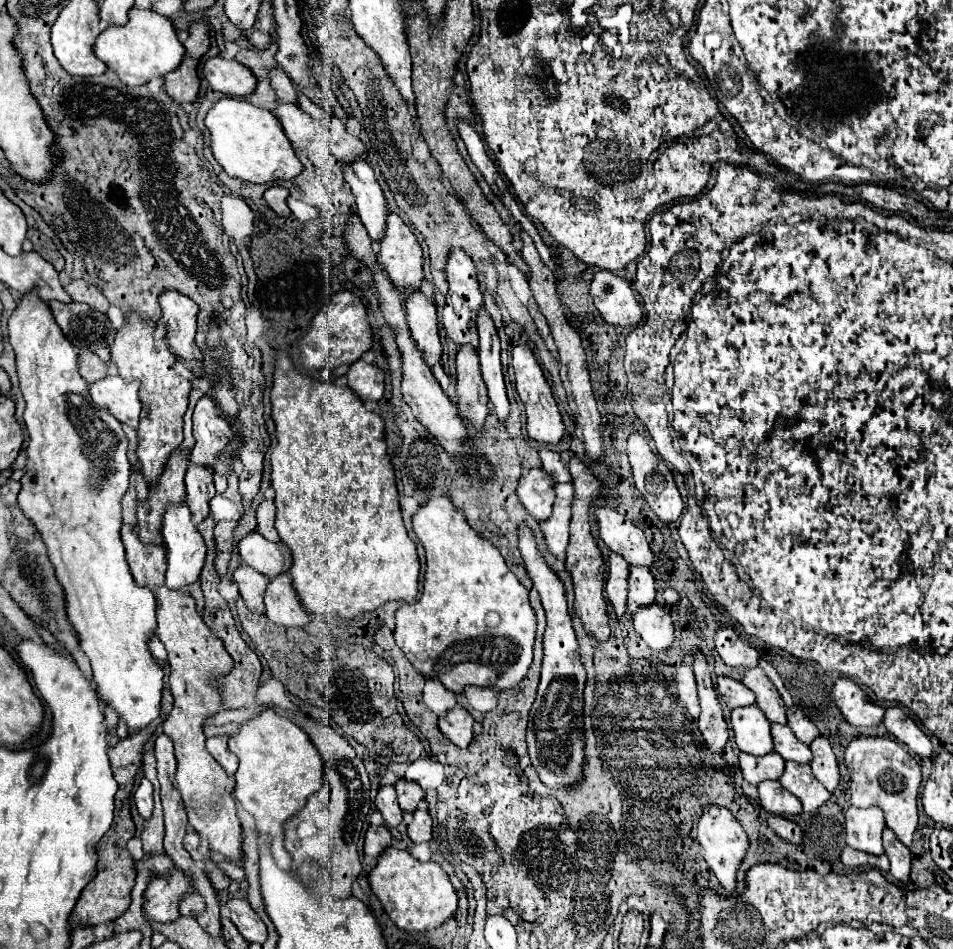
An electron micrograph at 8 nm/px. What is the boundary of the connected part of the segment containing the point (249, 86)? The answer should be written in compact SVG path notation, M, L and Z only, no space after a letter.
M221 56L209 58L203 66L203 74L213 90L239 98L247 96L257 86L257 78L249 68L237 60L225 60Z

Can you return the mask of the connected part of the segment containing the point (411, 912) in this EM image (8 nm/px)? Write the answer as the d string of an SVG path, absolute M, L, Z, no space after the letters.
M387 848L377 866L369 872L369 884L373 894L383 904L389 918L407 932L425 932L441 926L457 910L457 894L449 880L449 874L435 862L419 862L407 850Z

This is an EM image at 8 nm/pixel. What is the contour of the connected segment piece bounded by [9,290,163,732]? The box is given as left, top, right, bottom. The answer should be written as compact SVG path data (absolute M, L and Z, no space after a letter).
M29 290L27 294L23 294L21 302L17 304L15 312L11 314L9 318L9 340L11 340L11 346L15 350L15 356L17 356L17 374L19 374L19 388L23 392L23 398L27 402L25 406L25 412L23 412L23 422L25 422L25 428L29 432L29 446L27 446L27 454L29 454L29 460L27 460L27 472L25 476L21 478L21 492L19 492L19 506L23 510L23 514L27 518L31 518L31 522L37 526L37 530L41 532L43 536L43 542L47 544L49 548L49 558L57 570L57 578L67 594L67 614L69 614L69 620L71 624L75 626L75 630L79 632L81 636L81 650L89 656L91 660L91 668L93 668L93 678L99 686L99 694L103 696L105 702L109 702L117 716L123 718L129 726L129 732L135 732L139 728L145 728L153 718L159 716L159 704L161 704L161 688L163 688L163 670L161 666L155 664L155 658L151 656L151 652L147 650L147 638L153 636L153 630L157 626L155 622L155 596L153 592L149 592L149 588L143 588L143 586L137 586L133 582L133 576L129 574L129 566L125 564L125 548L123 548L123 542L121 542L121 536L119 536L119 530L121 530L121 498L123 494L127 492L127 486L129 486L129 474L131 474L131 466L129 466L129 460L127 460L127 438L121 430L121 422L119 420L113 420L113 416L107 412L107 410L97 410L91 402L89 402L89 384L81 378L79 370L77 370L77 352L75 348L71 346L71 342L63 336L61 328L57 326L53 314L51 314L51 308L47 302L43 302L35 290Z

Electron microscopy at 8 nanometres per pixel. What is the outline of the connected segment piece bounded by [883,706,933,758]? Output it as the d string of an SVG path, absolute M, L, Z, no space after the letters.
M897 706L887 708L883 724L889 730L889 734L893 734L899 742L903 742L915 756L919 756L919 758L933 756L933 744L931 744L929 736L901 708L897 708Z

